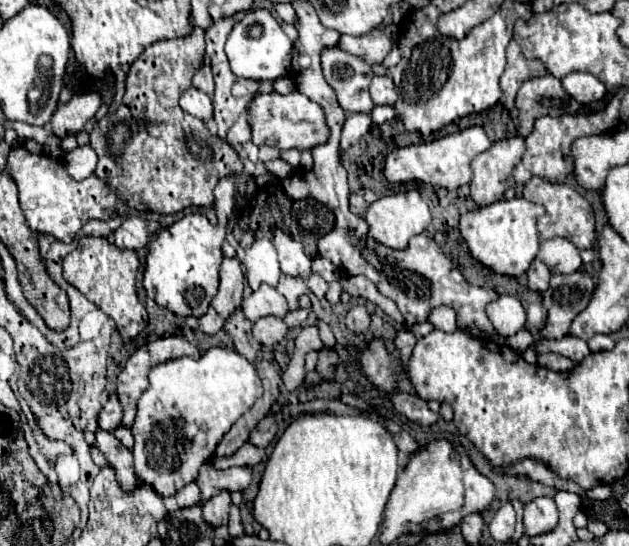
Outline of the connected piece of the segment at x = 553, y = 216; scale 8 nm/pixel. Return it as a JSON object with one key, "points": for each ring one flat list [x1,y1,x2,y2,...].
{"points":[[534,177,524,185,524,197,532,203,544,205,546,213,538,219,538,233,542,239,552,237,566,237,570,239,578,249,588,249,594,245,596,229,594,229,594,213,586,197,582,197,576,189,560,183,550,183,546,179]]}

